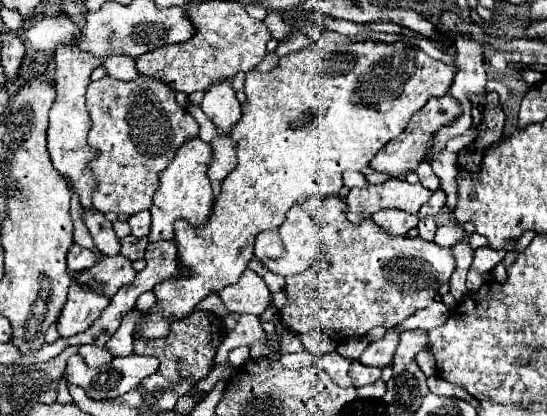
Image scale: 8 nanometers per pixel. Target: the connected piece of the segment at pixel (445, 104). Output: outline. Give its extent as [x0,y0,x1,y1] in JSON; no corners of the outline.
[370,93,458,179]

